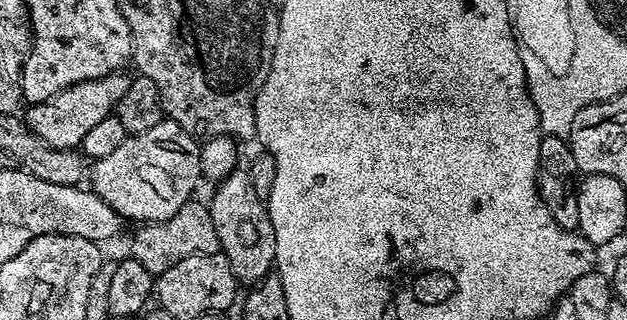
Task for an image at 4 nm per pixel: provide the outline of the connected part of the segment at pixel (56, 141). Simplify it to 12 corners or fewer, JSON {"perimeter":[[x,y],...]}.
{"perimeter":[[131,79],[85,81],[26,109],[29,129],[78,148],[114,112]]}

